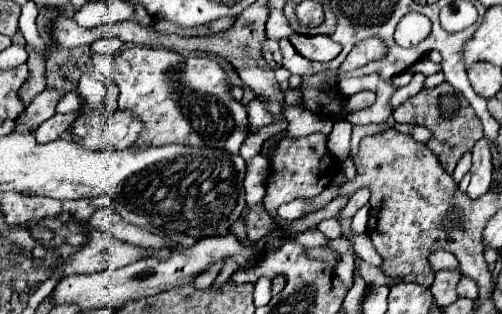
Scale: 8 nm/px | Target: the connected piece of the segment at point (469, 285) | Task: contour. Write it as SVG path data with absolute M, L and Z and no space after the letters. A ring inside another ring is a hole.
M461 276L459 284L457 284L457 294L459 296L469 296L469 298L477 298L477 282L469 276Z

